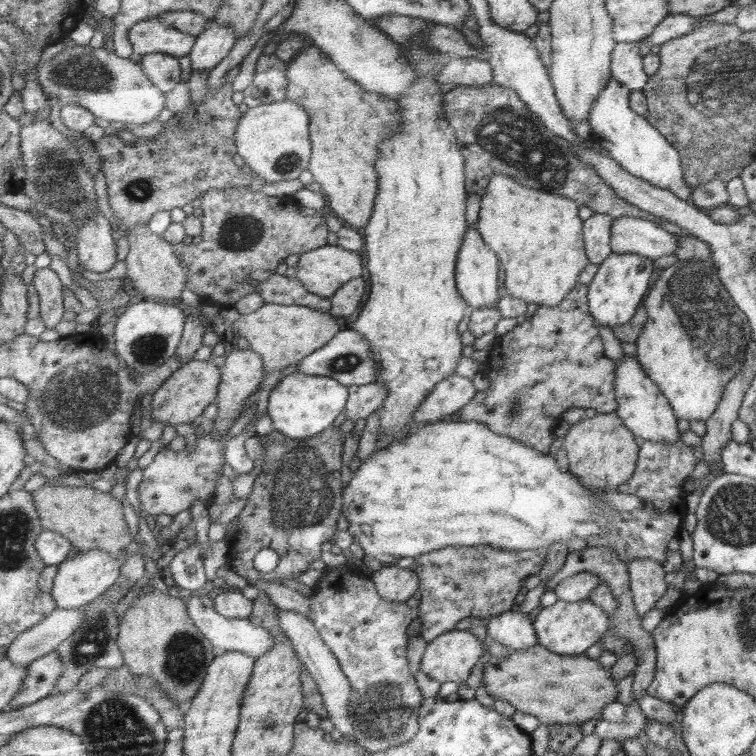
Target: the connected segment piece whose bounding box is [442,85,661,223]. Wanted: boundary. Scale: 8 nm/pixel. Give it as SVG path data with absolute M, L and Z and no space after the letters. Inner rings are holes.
M455 86L444 94L444 116L454 128L458 145L465 157L468 190L483 196L495 173L517 179L518 183L535 190L573 198L593 213L605 214L612 219L641 218L651 223L661 222L655 215L637 209L621 200L607 186L591 165L582 161L572 146L554 135L525 106L516 90L505 86L487 87Z

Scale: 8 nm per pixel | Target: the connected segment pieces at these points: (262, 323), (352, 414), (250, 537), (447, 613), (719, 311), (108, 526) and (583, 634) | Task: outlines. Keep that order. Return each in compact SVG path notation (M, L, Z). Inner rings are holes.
M264 303L256 311L240 315L232 323L234 331L249 341L250 349L264 358L266 376L273 371L281 371L291 364L299 364L310 354L328 344L337 333L344 330L341 319L331 312L317 310L309 306L278 305Z
M381 383L367 385L353 385L349 388L351 394L348 398L345 417L356 422L359 419L366 420L384 406L389 389Z
M329 428L322 434L313 438L301 440L285 437L277 430L273 430L269 436L261 438L261 443L267 451L267 458L263 472L258 474L253 493L250 494L245 507L238 515L240 519L240 531L231 541L231 560L229 568L237 575L242 576L250 584L256 586L259 581L281 583L283 580L297 578L299 574L307 572L312 562L320 560L321 553L326 549L333 534L336 534L339 516L342 516L344 506L344 487L341 480L341 468L344 458L344 438L337 428ZM271 548L279 553L281 562L277 570L273 572L259 572L255 568L255 556L259 550Z
M447 546L441 550L421 554L415 558L413 565L416 573L420 575L421 599L418 611L423 621L420 636L430 643L442 634L455 630L464 618L481 617L488 621L492 616L510 611L515 604L521 580L529 574L537 575L539 566L543 564L543 556L545 549L505 551L491 546Z
M677 260L662 268L660 275L647 289L641 305L645 309L646 319L634 342L636 361L666 398L675 419L705 422L715 412L727 381L735 378L740 371L745 347L752 341L745 315L733 304L716 271L711 270L705 261L697 260Z
M48 482L38 490L32 492L37 510L44 528L57 531L68 538L72 546L78 552L89 550L107 551L116 559L125 557L124 550L132 543L133 537L129 533L129 526L123 514L123 504L110 493L95 490L89 485L79 486L56 486Z
M586 598L578 601L556 600L551 606L539 610L532 627L539 646L544 646L555 654L581 655L605 632L608 618L599 606Z

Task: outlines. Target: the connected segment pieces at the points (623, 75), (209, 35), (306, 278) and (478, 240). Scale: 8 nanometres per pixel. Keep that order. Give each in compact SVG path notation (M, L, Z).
M637 42L615 43L610 54L610 74L612 78L630 91L639 91L648 77L642 66Z
M212 20L197 37L196 45L189 53L193 72L210 73L232 52L236 44L236 30L229 23Z
M325 245L299 256L297 278L313 294L330 299L346 282L363 276L363 260L357 251Z
M469 227L457 261L456 281L461 296L470 307L498 309L501 298L499 297L499 261L497 253L491 250L478 229Z

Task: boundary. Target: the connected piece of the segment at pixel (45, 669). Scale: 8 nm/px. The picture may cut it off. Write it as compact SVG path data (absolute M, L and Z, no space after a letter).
M56 650L34 660L28 665L28 677L24 678L21 692L9 707L20 709L53 695L63 671L64 660Z

